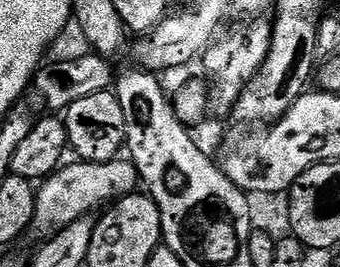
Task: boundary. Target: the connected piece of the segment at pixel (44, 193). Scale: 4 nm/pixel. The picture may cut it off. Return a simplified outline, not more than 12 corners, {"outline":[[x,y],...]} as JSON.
{"outline":[[75,160],[38,187],[33,226],[50,236],[132,193],[130,160]]}

